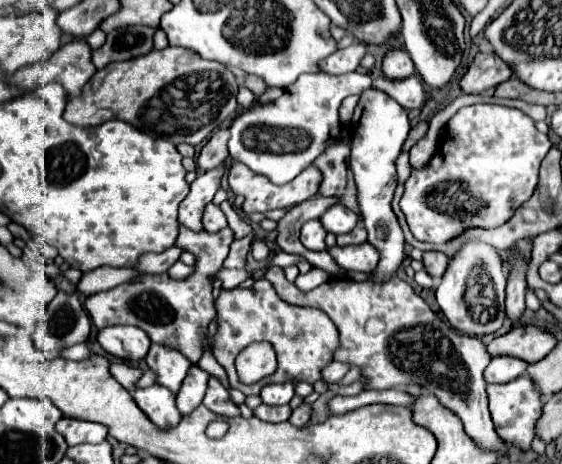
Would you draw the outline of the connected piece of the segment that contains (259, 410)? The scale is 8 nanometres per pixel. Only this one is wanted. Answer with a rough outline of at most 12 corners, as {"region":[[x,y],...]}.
{"region":[[260,405],[254,409],[254,417],[266,423],[288,421],[290,405],[270,407]]}

